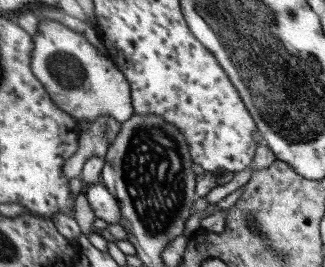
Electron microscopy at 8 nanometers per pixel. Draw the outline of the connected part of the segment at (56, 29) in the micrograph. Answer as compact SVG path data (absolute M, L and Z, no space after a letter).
M52 16L38 24L38 32L32 42L32 74L42 82L48 96L56 106L60 106L60 110L76 120L86 118L90 122L100 114L106 118L112 116L118 122L126 122L134 116L130 88L124 74L114 66L112 60L96 52L82 34L68 30L58 22L56 16Z

